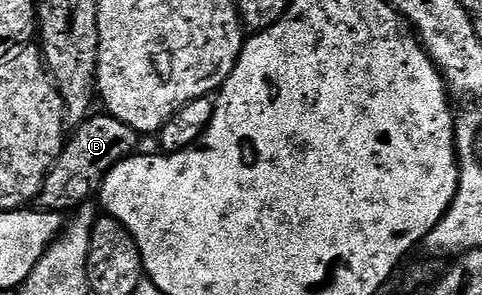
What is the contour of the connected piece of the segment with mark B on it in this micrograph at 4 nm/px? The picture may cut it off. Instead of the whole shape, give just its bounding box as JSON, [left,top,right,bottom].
[38,115,137,215]

